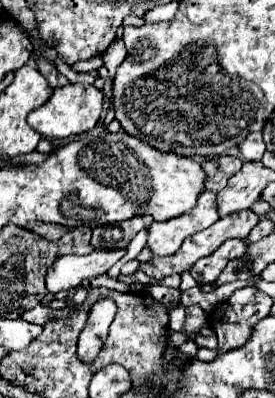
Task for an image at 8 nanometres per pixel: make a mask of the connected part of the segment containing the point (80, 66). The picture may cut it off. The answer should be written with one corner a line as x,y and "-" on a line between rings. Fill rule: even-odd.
96,55
96,57
92,57
92,59
86,59
86,61
80,61
80,63
74,63
72,69
74,69
74,71
80,71
80,73
92,73
92,71
98,71
102,65
104,65
102,57

